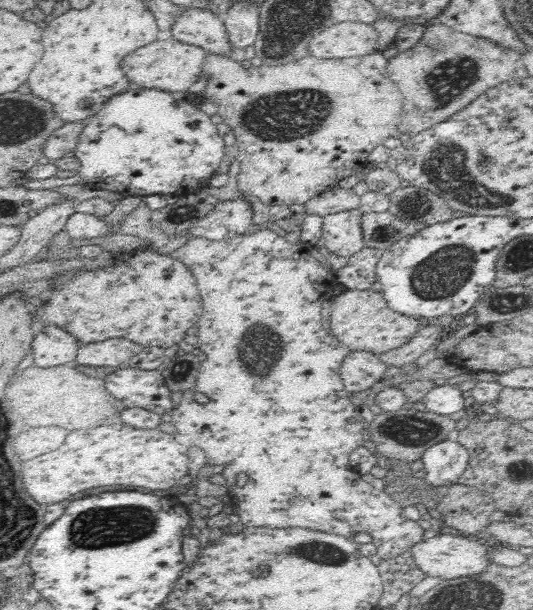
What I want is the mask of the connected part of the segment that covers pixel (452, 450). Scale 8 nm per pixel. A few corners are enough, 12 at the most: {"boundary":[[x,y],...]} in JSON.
{"boundary":[[440,441],[422,455],[423,482],[431,489],[456,484],[468,450]]}

